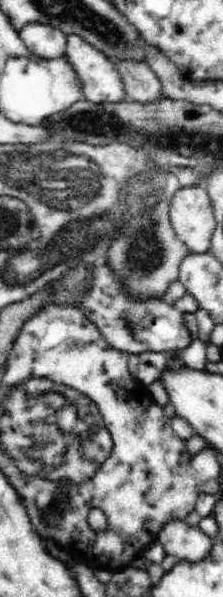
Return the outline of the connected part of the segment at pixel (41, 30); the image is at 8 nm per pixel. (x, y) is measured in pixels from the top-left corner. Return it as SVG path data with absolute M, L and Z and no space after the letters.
M30 23L19 30L19 37L31 53L44 59L64 55L67 40L60 29L42 23Z

